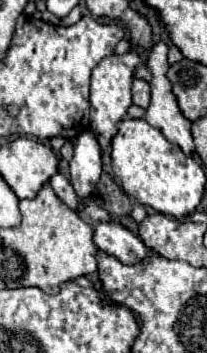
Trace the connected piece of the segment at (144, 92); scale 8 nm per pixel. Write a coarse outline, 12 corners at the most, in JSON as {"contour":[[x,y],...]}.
{"contour":[[132,79],[132,101],[142,109],[150,103],[150,85]]}

